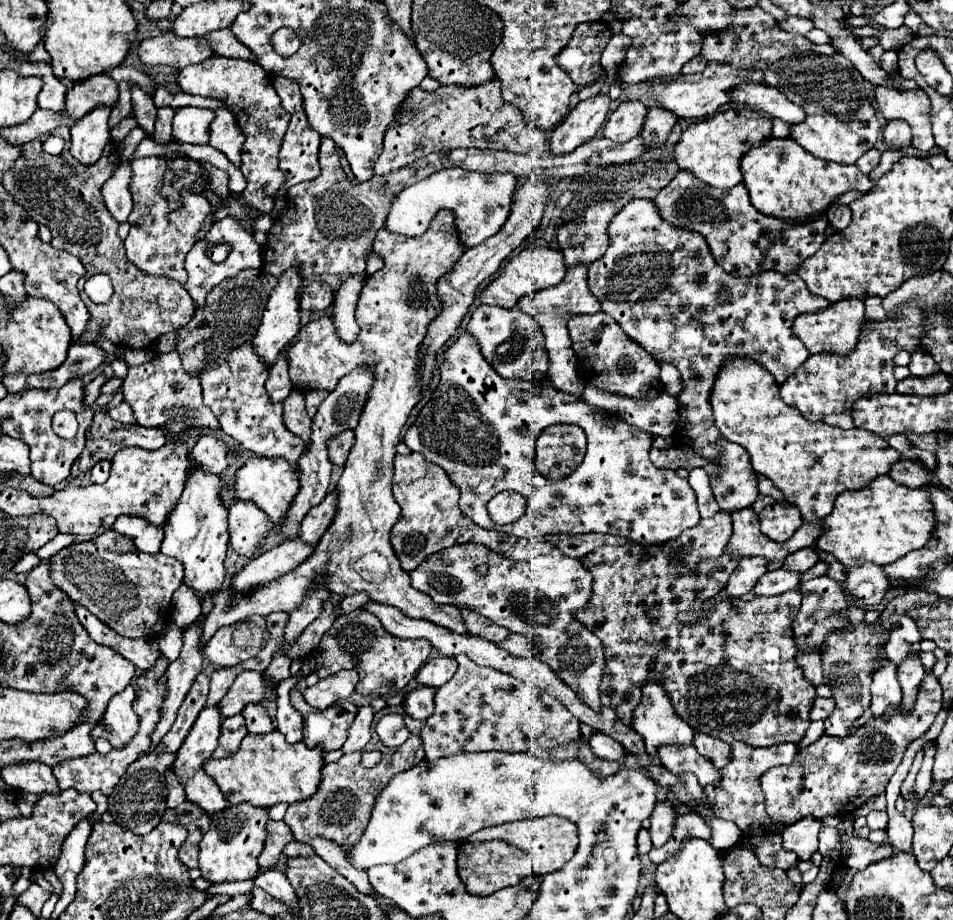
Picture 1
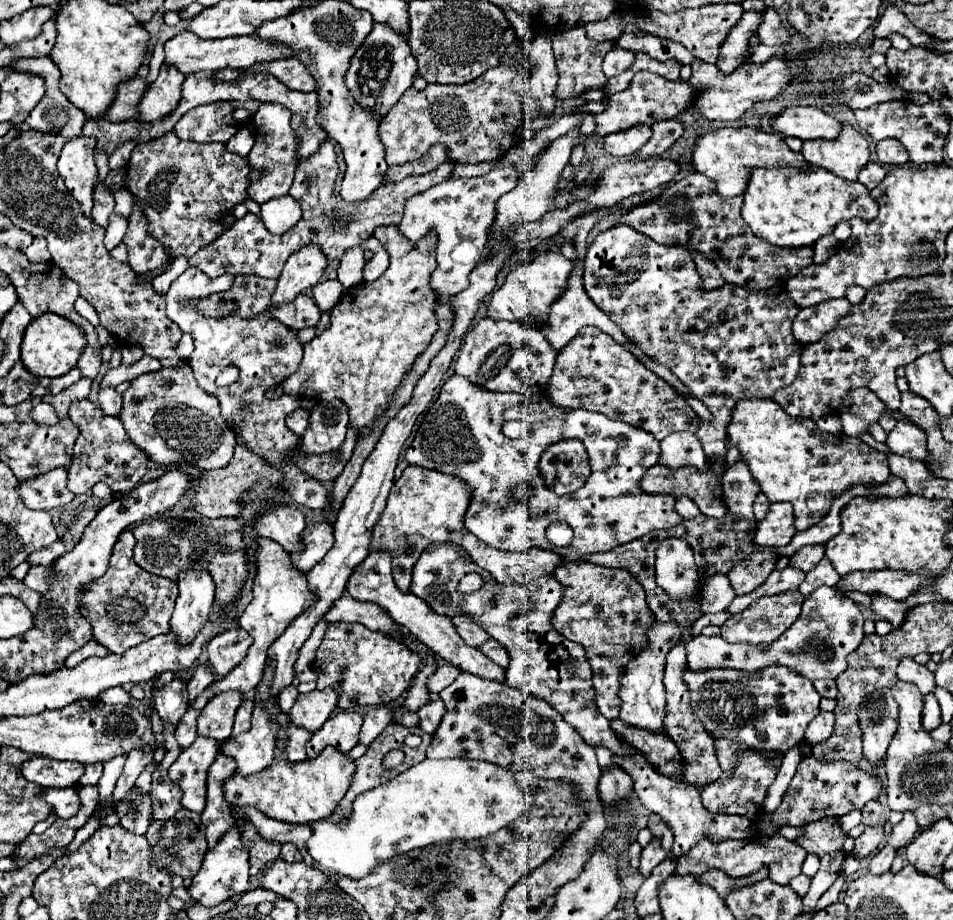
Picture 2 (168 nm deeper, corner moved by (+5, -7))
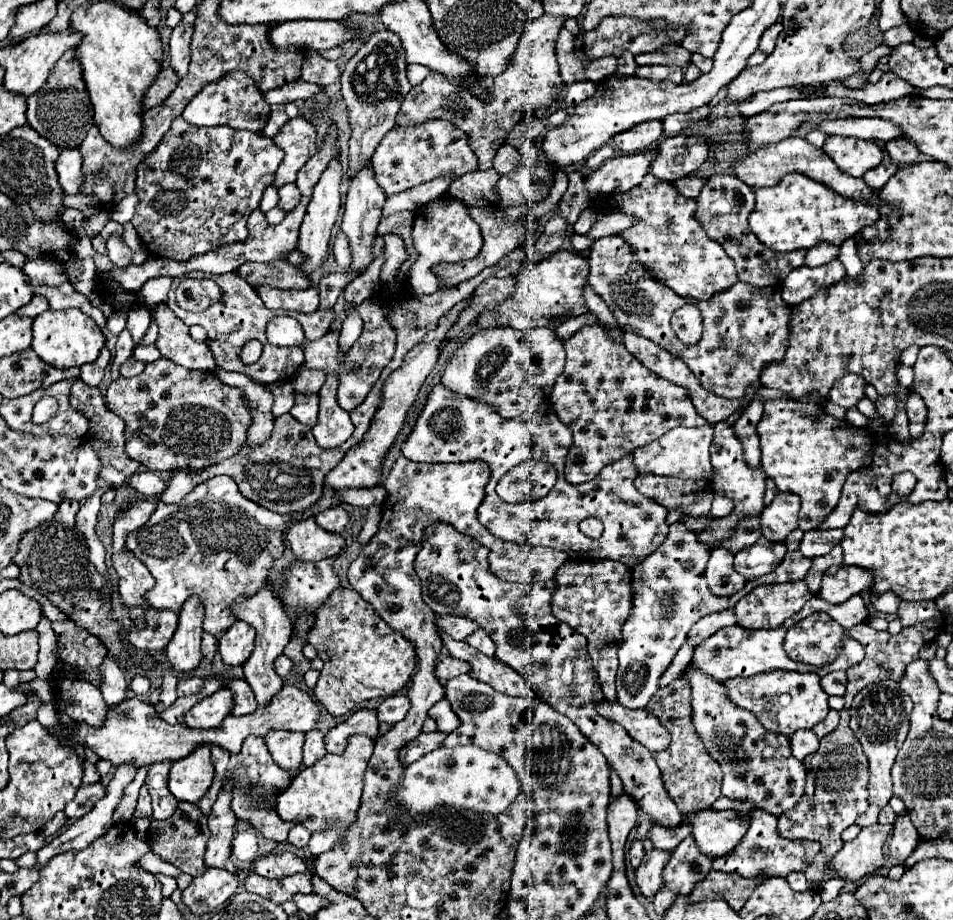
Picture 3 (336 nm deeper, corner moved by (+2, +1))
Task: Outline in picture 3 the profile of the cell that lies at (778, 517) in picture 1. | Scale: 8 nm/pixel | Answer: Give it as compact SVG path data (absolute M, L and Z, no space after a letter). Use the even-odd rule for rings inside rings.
M778 492L770 506L760 514L762 536L772 542L784 542L786 536L798 528L800 500L792 492Z

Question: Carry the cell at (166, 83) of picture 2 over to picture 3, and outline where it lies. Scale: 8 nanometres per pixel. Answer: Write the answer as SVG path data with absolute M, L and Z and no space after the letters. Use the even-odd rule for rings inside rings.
M180 22L172 30L172 36L170 36L170 62L172 62L172 68L178 72L180 78L184 78L188 72L192 34L194 34L194 26Z

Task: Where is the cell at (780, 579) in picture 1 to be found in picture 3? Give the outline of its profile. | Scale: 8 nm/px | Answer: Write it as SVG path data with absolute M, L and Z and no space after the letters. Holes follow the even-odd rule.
M682 522L670 526L670 532L652 556L642 560L636 568L632 568L632 608L628 620L622 628L622 646L618 650L618 672L616 672L616 692L618 702L626 708L646 708L648 700L658 690L658 680L662 672L670 666L678 648L684 644L688 630L706 614L720 612L732 608L740 598L752 592L760 584L780 584L780 582L796 582L804 580L810 570L812 560L796 552L786 552L784 560L778 568L758 580L748 580L746 586L734 596L720 598L712 594L708 582L704 578L704 570L710 558L710 548L698 542L696 534L690 532Z

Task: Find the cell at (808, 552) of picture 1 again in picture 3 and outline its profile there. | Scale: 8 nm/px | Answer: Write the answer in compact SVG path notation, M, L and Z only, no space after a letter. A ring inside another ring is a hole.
M812 530L806 532L800 542L800 552L808 558L828 554L842 540L842 530Z

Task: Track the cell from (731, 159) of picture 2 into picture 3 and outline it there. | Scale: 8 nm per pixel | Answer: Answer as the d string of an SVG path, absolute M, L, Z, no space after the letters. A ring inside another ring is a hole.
M786 138L778 144L772 144L772 146L766 146L766 148L758 148L756 152L752 152L750 156L744 156L740 158L738 162L732 164L736 176L748 184L752 190L758 190L758 188L764 188L764 186L774 186L778 184L786 174L790 172L798 172L798 174L804 174L816 182L822 182L826 184L828 188L832 188L834 192L838 192L840 196L844 198L850 198L850 200L858 200L858 202L866 202L866 204L872 204L872 206L878 206L880 198L878 198L878 192L874 192L866 182L864 178L854 178L854 176L846 176L844 172L840 172L840 168L834 164L834 160L830 160L830 156L826 156L824 150L812 146L810 142L802 140L802 138Z

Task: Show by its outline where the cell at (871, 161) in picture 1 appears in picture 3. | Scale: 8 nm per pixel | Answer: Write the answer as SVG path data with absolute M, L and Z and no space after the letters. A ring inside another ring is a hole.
M886 158L878 168L866 172L864 180L868 182L868 186L874 186L874 190L880 190L892 178L894 172L898 172L898 166L890 158Z

